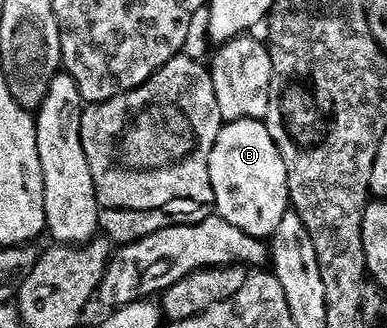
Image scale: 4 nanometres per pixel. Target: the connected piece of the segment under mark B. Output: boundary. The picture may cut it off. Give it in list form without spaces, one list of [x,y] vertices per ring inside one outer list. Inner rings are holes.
[[[264,121],[225,124],[210,155],[210,179],[216,196],[216,213],[226,223],[234,223],[238,231],[246,231],[251,237],[275,237],[282,219],[290,211],[288,168]]]

